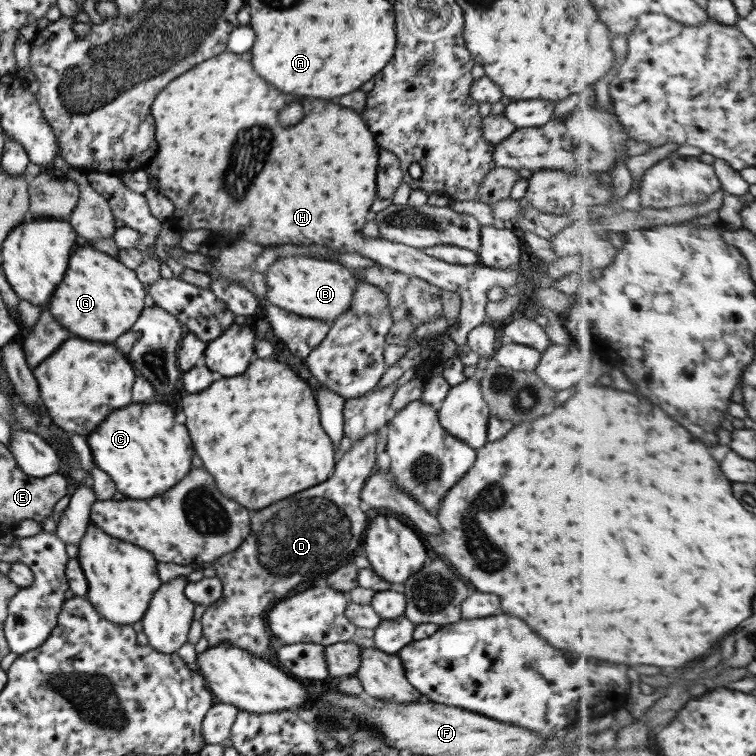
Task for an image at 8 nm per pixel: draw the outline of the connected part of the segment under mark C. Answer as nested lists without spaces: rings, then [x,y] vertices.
[[[163,402],[131,403],[109,414],[95,432],[85,436],[92,462],[103,470],[127,499],[143,500],[165,492],[191,468],[191,440]]]

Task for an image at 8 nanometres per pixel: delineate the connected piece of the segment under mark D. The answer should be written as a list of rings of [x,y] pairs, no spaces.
[[[374,430],[350,444],[349,450],[334,463],[333,478],[329,476],[319,486],[311,486],[253,512],[251,530],[244,541],[235,550],[210,562],[222,589],[221,596],[204,608],[199,619],[209,647],[229,642],[255,657],[273,661],[275,652],[270,648],[268,626],[261,616],[299,582],[307,582],[315,574],[333,568],[341,560],[347,560],[347,556],[350,560],[350,553],[362,540],[369,520],[363,514],[359,493],[375,466],[376,434]]]

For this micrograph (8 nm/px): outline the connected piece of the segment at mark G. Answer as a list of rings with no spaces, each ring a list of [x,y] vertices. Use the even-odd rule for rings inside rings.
[[[78,247],[70,256],[63,280],[59,282],[59,286],[56,286],[55,292],[51,294],[49,312],[63,328],[67,328],[71,334],[75,334],[81,339],[112,343],[120,334],[130,330],[136,318],[141,315],[146,301],[145,290],[133,270],[129,270],[117,259],[111,258],[93,247]]]

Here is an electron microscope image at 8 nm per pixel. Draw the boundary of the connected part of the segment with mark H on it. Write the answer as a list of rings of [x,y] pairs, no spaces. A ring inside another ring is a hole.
[[[223,52],[223,54],[217,54],[197,66],[193,66],[191,70],[183,72],[181,76],[177,76],[175,80],[169,82],[169,86],[165,86],[153,100],[151,104],[151,116],[155,120],[155,142],[157,142],[157,154],[150,160],[145,168],[145,172],[151,181],[154,183],[156,191],[165,196],[171,204],[173,204],[173,213],[170,217],[170,222],[174,228],[183,232],[192,231],[197,229],[205,229],[209,231],[210,235],[207,243],[220,248],[220,246],[228,243],[229,241],[245,240],[257,244],[257,246],[275,246],[275,245],[295,245],[295,246],[307,246],[307,244],[313,244],[313,246],[321,246],[331,250],[335,253],[357,253],[361,256],[370,258],[375,263],[402,272],[403,274],[409,274],[415,278],[421,278],[426,280],[429,284],[440,288],[442,291],[456,292],[459,295],[461,302],[461,308],[459,308],[459,314],[456,316],[457,328],[451,331],[448,336],[457,345],[457,352],[462,346],[466,344],[466,334],[475,326],[479,326],[486,321],[484,317],[485,306],[487,301],[486,294],[488,290],[491,290],[494,286],[501,286],[506,289],[508,286],[518,284],[520,280],[525,280],[528,288],[543,287],[549,288],[554,286],[558,290],[561,297],[567,298],[579,293],[581,290],[591,290],[596,284],[595,276],[592,272],[580,272],[577,269],[571,267],[571,265],[561,265],[557,269],[543,269],[541,264],[536,261],[532,261],[528,268],[528,273],[521,276],[517,274],[514,269],[496,269],[493,267],[486,267],[481,264],[475,265],[454,265],[443,262],[442,260],[427,256],[422,249],[416,249],[409,246],[404,246],[398,243],[389,242],[385,239],[371,239],[363,238],[361,236],[362,224],[366,222],[366,214],[370,210],[371,204],[373,204],[373,198],[376,196],[375,182],[378,159],[378,147],[375,144],[372,134],[369,134],[367,126],[363,124],[363,120],[353,112],[353,110],[347,110],[343,106],[337,106],[337,104],[325,104],[321,110],[313,110],[311,114],[311,122],[299,122],[291,128],[279,128],[277,126],[277,112],[289,104],[289,100],[293,100],[291,94],[281,94],[277,92],[271,84],[263,82],[263,78],[259,78],[253,68],[251,68],[251,56],[249,52],[243,52],[243,54],[231,54],[231,52]]]

